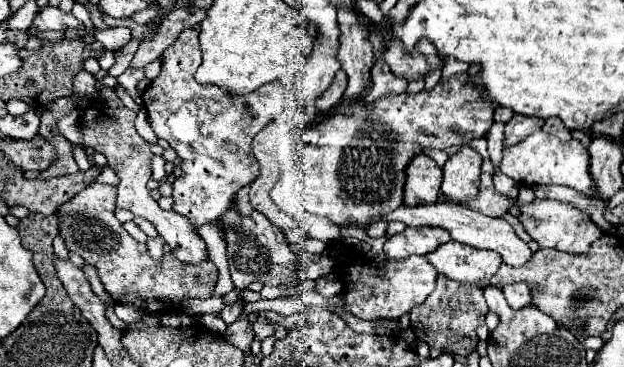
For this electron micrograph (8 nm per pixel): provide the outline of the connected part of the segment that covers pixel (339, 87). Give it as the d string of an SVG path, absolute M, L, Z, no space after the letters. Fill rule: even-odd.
M340 69L336 73L336 77L334 77L334 83L316 99L316 107L320 111L324 111L324 113L330 111L330 109L334 109L340 103L344 89L346 89L346 73Z

